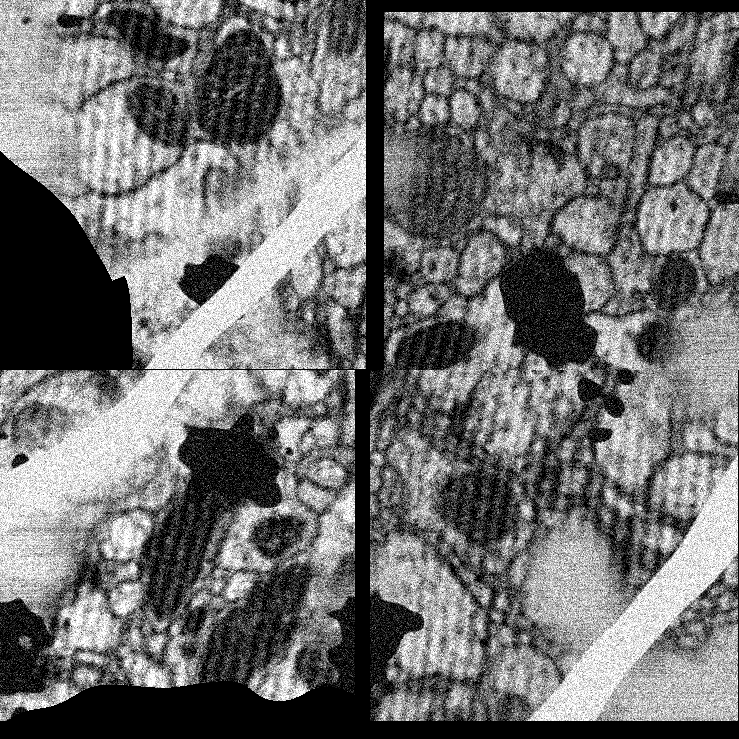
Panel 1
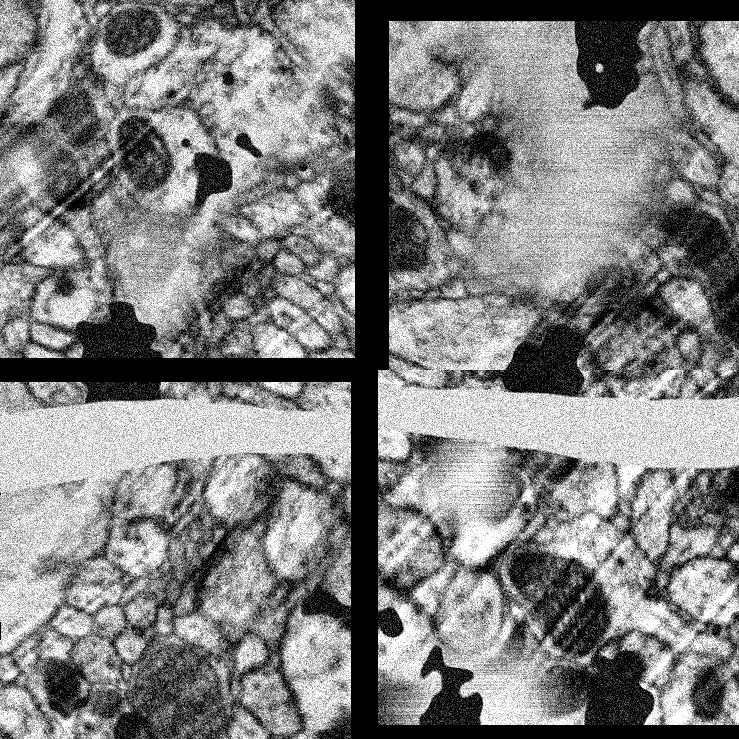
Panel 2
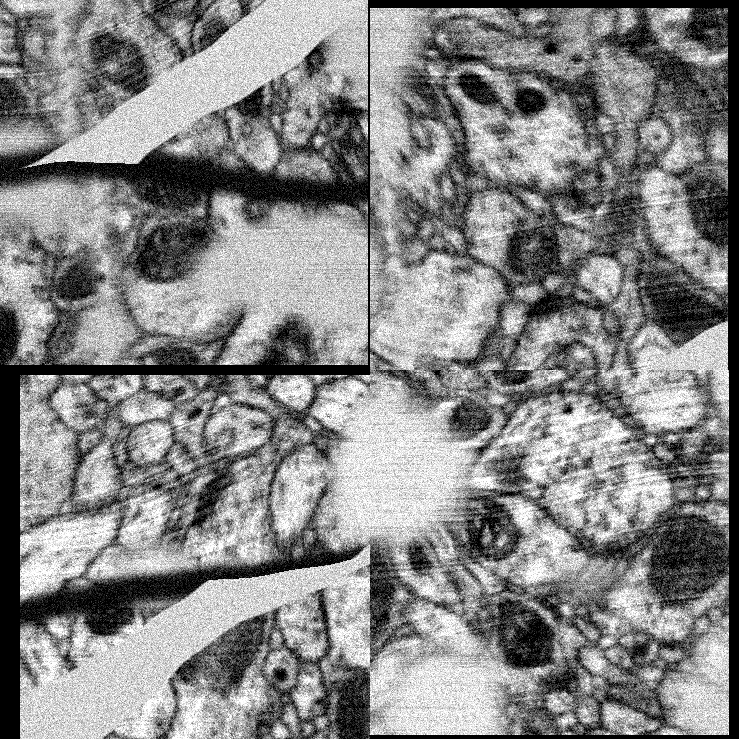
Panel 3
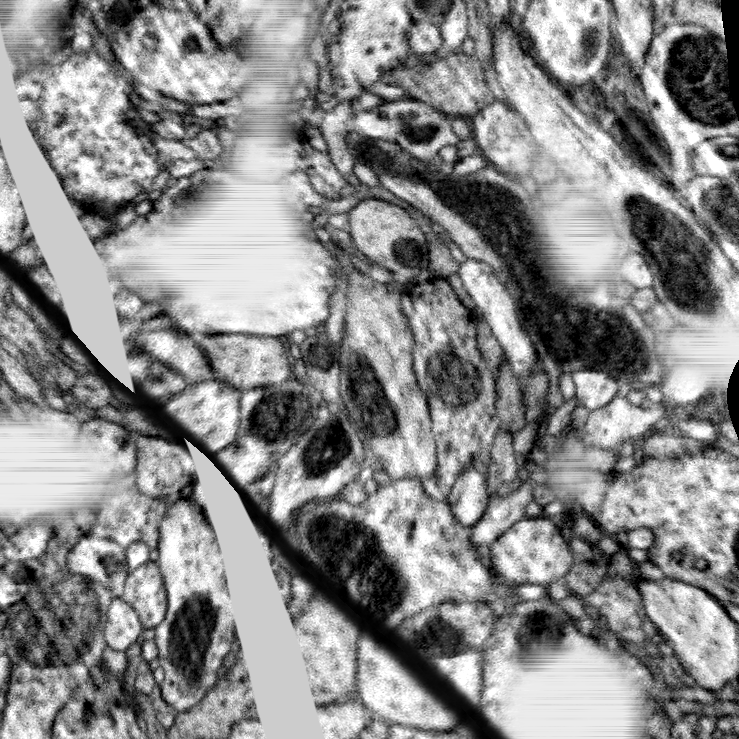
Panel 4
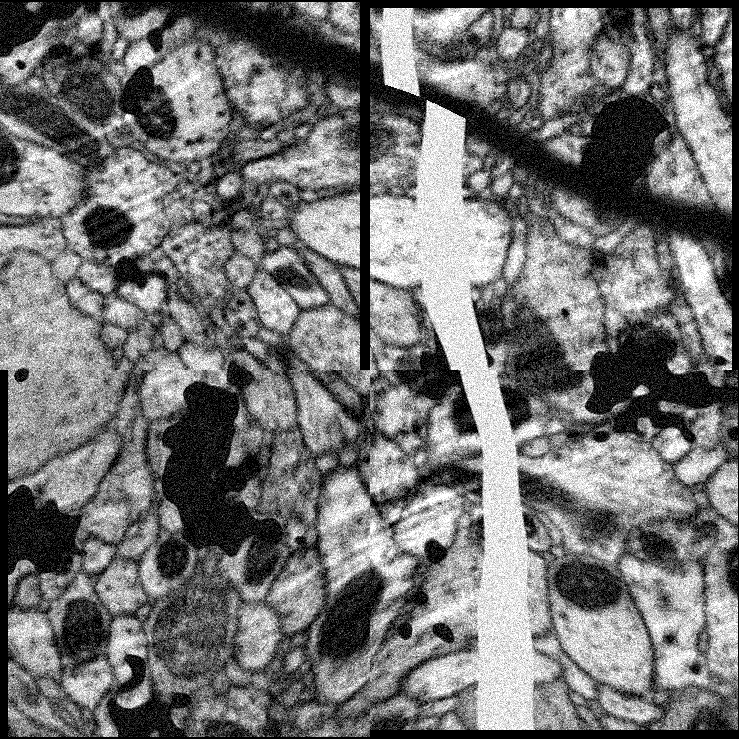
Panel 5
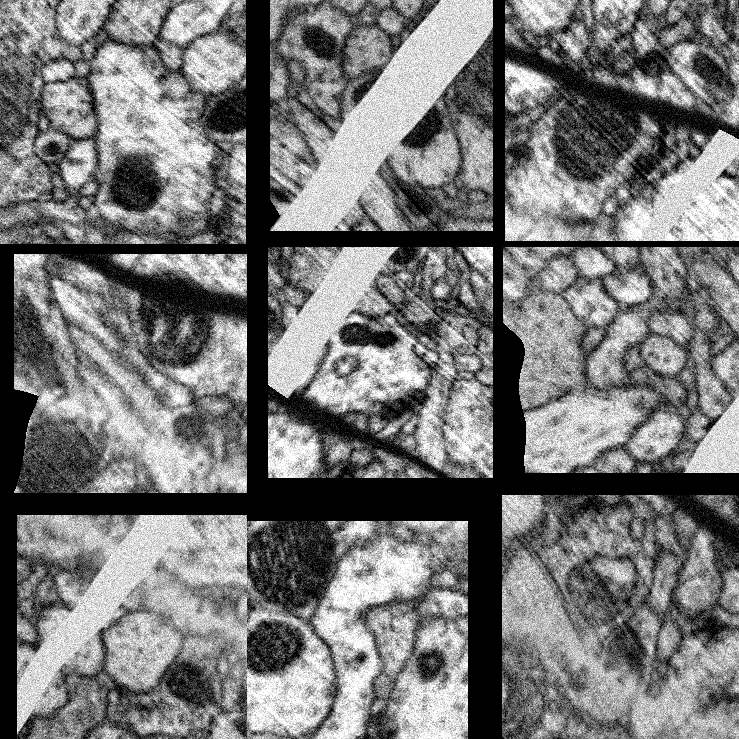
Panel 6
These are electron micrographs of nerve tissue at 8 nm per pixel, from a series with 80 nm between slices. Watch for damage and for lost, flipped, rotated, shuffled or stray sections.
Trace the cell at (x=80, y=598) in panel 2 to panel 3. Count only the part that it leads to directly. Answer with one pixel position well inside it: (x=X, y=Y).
(x=113, y=564)

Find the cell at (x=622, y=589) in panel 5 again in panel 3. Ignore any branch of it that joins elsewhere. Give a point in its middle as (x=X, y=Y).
(x=187, y=286)

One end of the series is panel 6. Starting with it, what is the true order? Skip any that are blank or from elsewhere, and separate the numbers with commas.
6, 3, 1, 2, 4, 5

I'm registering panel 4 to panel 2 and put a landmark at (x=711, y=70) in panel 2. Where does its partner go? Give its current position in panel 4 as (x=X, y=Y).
(x=532, y=46)

